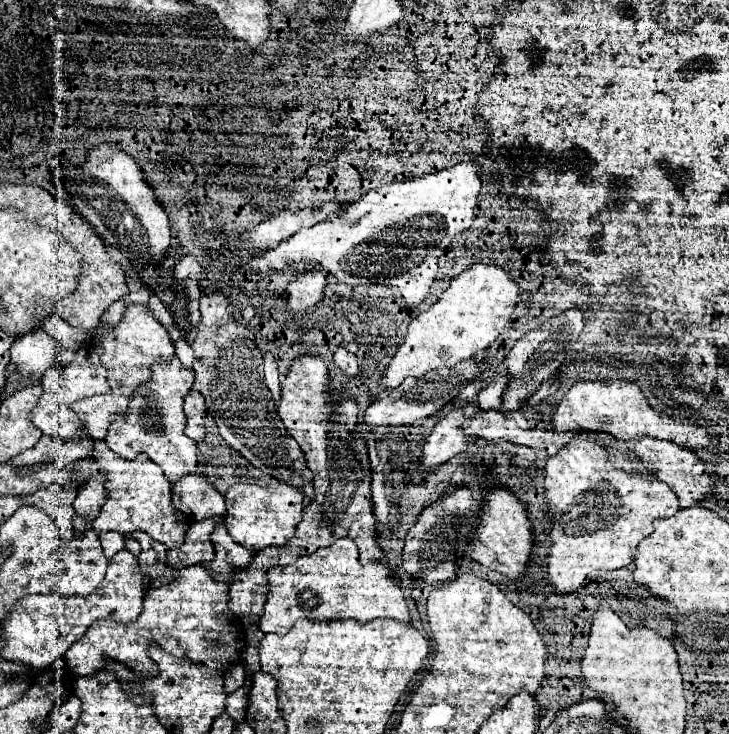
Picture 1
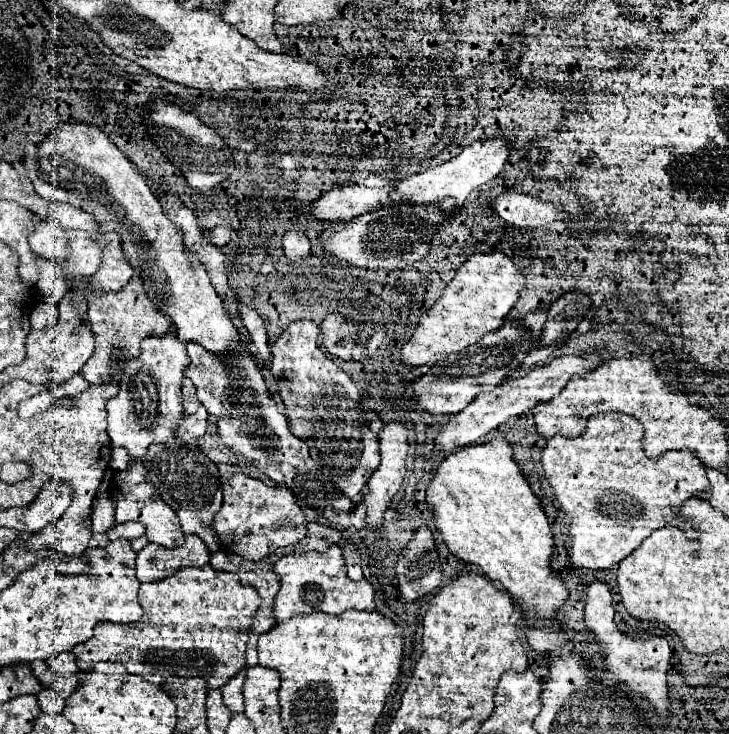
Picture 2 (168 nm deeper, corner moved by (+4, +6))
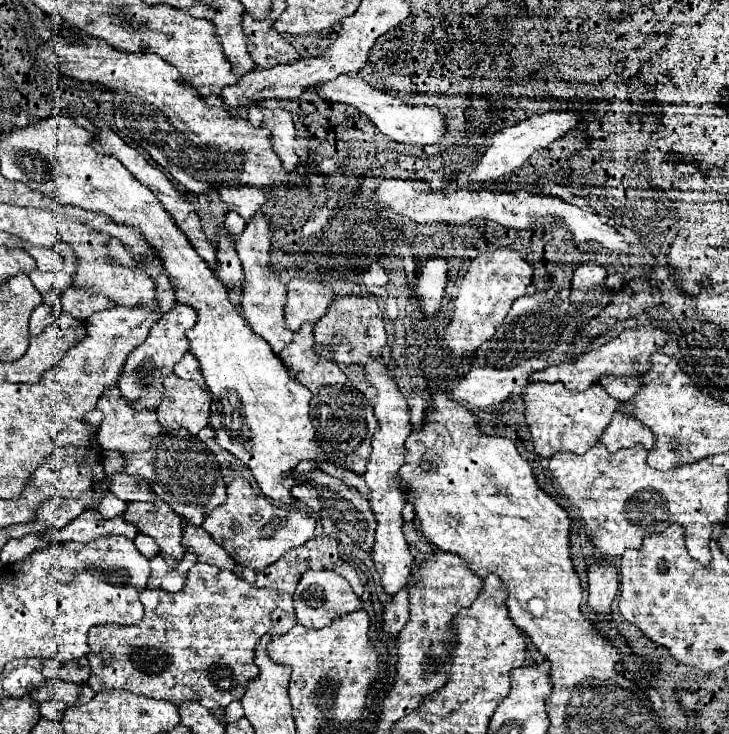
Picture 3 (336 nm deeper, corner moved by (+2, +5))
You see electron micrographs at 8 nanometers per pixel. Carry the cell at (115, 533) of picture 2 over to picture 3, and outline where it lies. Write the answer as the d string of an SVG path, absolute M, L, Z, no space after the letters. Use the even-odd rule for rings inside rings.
M84 511L66 527L48 531L48 539L52 543L64 543L64 541L88 543L98 537L112 537L112 535L124 535L128 539L136 539L138 529L132 523L124 521L122 517L102 519L98 511Z

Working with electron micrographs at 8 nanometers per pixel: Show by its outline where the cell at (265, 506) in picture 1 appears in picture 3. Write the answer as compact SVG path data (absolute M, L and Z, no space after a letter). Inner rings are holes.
M236 477L228 485L228 499L216 507L202 523L202 527L212 535L212 539L228 551L228 555L250 569L264 569L280 559L288 549L298 547L314 537L316 521L298 509L284 509L272 505L266 497L254 491L254 487L244 477Z

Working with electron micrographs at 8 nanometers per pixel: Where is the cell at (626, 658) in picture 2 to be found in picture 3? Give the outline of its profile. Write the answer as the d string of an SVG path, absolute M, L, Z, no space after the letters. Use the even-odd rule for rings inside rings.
M594 561L588 567L588 589L590 589L590 597L588 597L588 605L592 607L592 611L596 615L608 617L612 615L610 605L618 593L618 573L614 565L606 565L606 561Z

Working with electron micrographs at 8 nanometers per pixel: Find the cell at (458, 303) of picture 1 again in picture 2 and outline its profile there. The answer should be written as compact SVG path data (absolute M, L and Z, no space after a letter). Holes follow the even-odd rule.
M502 252L470 256L452 282L444 288L442 298L420 316L420 324L412 340L404 346L404 362L418 366L422 362L440 362L470 344L476 344L484 334L498 330L500 322L514 308L520 290L524 288L524 274Z

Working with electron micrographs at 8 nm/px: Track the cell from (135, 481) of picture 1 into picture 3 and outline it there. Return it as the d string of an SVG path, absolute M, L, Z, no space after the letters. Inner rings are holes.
M154 495L154 501L144 503L144 501L130 501L126 503L126 511L122 517L136 525L140 533L150 535L156 539L160 553L174 557L168 559L168 563L176 565L182 555L184 555L184 545L182 545L182 519L164 503L158 495Z

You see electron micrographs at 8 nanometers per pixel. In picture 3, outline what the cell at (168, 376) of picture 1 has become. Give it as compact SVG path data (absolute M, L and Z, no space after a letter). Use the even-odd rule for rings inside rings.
M174 305L150 329L148 339L140 347L136 347L136 351L132 351L128 355L128 361L126 361L122 375L120 375L120 381L118 381L118 389L136 413L156 411L160 407L162 397L164 397L164 379L168 377L168 373L174 373L174 365L190 349L190 343L188 343L184 331L194 327L194 323L196 323L196 313L192 311L192 307Z

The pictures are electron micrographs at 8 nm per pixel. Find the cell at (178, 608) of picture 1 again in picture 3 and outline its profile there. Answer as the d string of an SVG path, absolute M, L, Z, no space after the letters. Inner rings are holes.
M196 563L180 591L168 593L162 589L146 589L140 593L144 605L144 617L138 625L122 627L116 624L100 624L88 631L90 653L90 679L88 685L94 691L110 689L128 689L138 695L152 699L164 699L174 705L184 701L202 701L204 707L216 709L226 707L228 703L242 699L246 681L258 675L254 665L254 647L258 639L270 631L270 613L276 609L276 591L260 589L244 579L236 577L232 571L218 569L206 563Z

